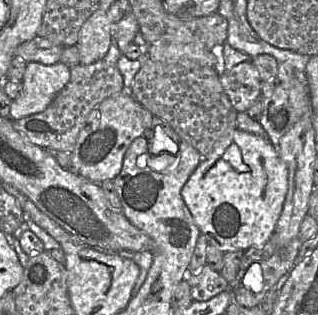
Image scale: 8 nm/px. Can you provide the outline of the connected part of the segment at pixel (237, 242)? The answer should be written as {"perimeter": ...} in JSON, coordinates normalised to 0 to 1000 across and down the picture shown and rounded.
{"perimeter":[[[748,406],[695,435],[667,486],[638,502],[569,600],[613,708],[654,765],[701,803],[824,787],[858,746],[906,603],[906,537],[849,448]]]}

